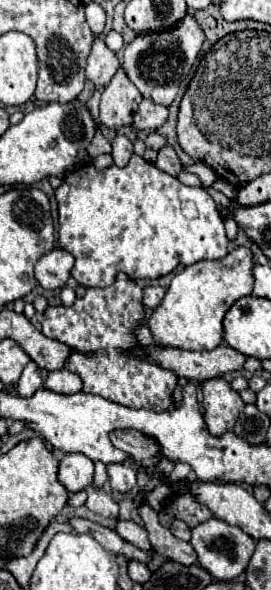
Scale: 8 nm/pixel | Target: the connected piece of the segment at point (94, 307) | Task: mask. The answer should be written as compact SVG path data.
M119 271L113 285L87 289L87 293L77 297L71 307L47 307L41 331L45 337L71 347L73 353L65 361L65 369L81 377L85 393L93 393L133 409L145 407L163 411L171 407L169 397L177 387L177 375L173 375L173 371L165 371L165 367L157 367L157 363L149 363L149 359L141 359L141 355L131 355L133 349L143 347L137 339L137 327L143 317L143 289Z

